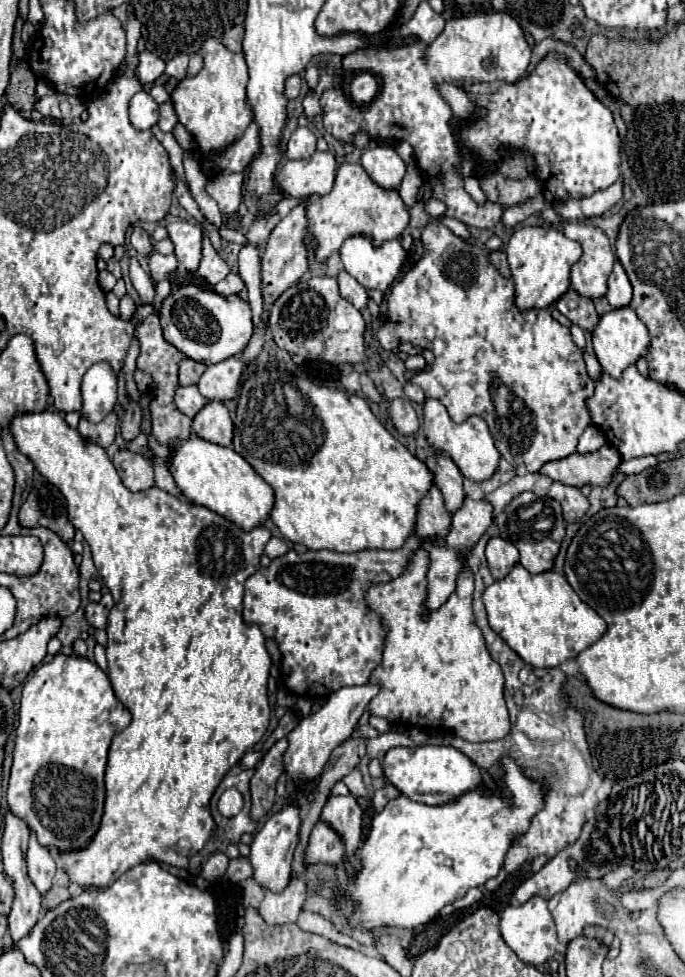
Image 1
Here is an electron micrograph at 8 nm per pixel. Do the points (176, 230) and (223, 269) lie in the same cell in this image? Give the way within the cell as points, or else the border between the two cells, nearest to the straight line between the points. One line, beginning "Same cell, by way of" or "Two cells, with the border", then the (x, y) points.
Two cells, with the border (195, 274), (195, 272), (199, 269), (200, 263), (203, 259), (203, 246), (204, 241), (206, 239)

